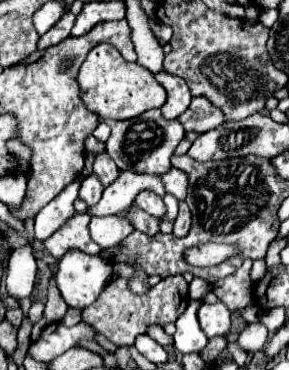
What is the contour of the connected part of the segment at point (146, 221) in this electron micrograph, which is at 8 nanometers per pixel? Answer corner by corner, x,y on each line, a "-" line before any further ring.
131,207
129,211
119,213
119,217
129,217
129,221
133,223
133,227
137,231
143,231
145,235
157,235
159,233
159,219
147,215
145,211
137,211
139,207

